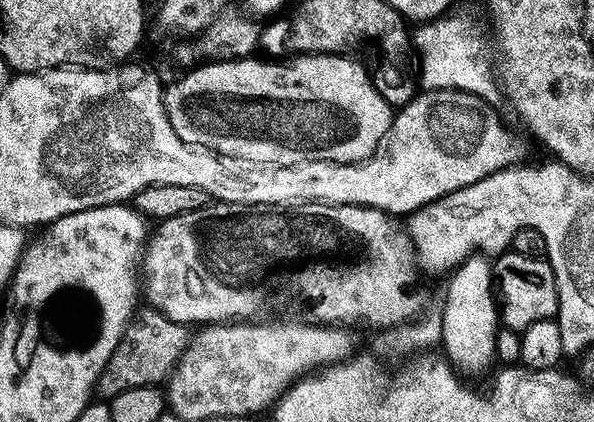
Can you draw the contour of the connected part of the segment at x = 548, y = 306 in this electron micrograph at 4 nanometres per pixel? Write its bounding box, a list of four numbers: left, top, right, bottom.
[492,251,559,331]

